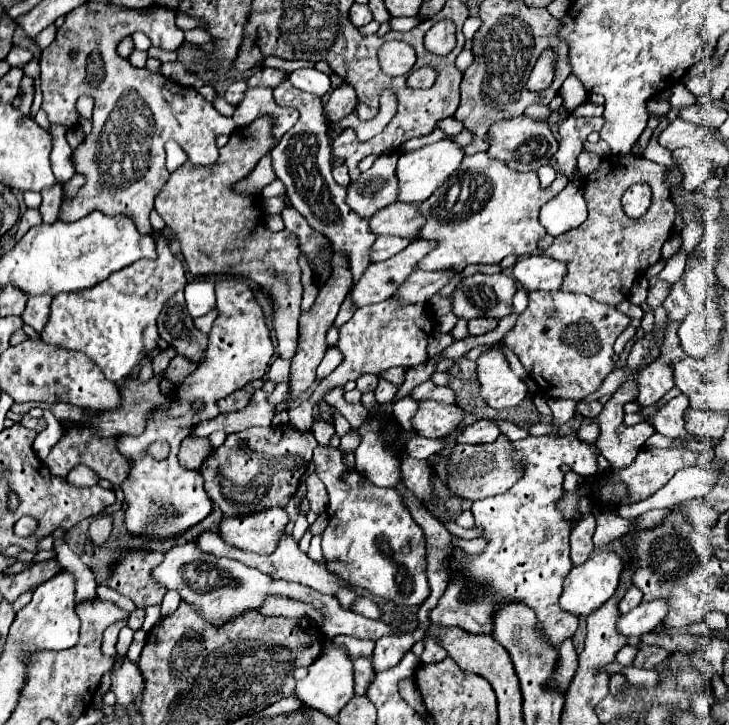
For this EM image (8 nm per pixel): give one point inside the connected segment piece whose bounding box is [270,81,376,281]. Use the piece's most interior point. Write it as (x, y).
(302, 161)

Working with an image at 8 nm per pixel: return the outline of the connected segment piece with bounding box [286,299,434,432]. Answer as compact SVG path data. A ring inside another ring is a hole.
M386 299L382 303L356 309L352 319L340 327L338 349L342 351L344 361L326 379L320 381L312 397L300 405L290 405L286 409L290 415L290 425L302 429L302 432L310 431L314 423L314 406L328 389L336 385L346 385L348 381L356 381L364 373L380 375L390 367L416 367L420 363L426 363L428 359L426 343L432 329L434 329L434 319L430 319L430 311L424 303L408 305L400 309L396 301Z

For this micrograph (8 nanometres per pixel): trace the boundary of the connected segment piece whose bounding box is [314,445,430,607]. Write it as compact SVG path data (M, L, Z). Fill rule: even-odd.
M318 445L314 449L314 465L330 495L330 523L322 533L322 549L330 571L338 573L348 585L396 605L422 605L430 595L424 533L402 503L398 491L376 487L358 471L348 469L342 453L334 447Z

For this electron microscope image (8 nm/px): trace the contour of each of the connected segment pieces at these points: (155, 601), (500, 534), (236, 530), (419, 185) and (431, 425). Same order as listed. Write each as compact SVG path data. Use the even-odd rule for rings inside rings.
M146 551L122 553L122 561L112 571L110 587L122 595L132 597L136 607L160 605L166 587L154 581L152 569L158 567L158 563L162 563L162 557L164 557L162 553L146 553ZM130 587L132 587L132 595L130 595Z
M570 431L568 435L542 435L542 437L526 437L522 441L512 443L512 461L514 465L522 467L522 477L502 495L486 497L482 501L476 501L472 505L472 515L476 519L476 527L482 529L482 537L486 539L486 549L478 555L466 555L462 557L462 569L450 577L450 583L440 597L438 605L434 611L430 611L430 621L444 625L444 627L460 627L466 629L468 633L482 633L482 635L492 635L494 629L494 613L508 601L518 601L528 605L538 619L538 629L542 637L558 647L562 641L574 637L576 627L578 627L578 617L572 617L570 613L564 613L558 605L560 593L562 593L562 581L572 569L570 561L570 547L568 547L568 537L572 527L568 521L564 521L562 513L558 511L556 503L562 499L564 489L562 489L562 471L560 465L569 465L573 471L581 476L592 476L598 470L598 455L600 449L596 443L586 443L582 441L576 431Z
M280 507L248 517L230 517L222 519L220 537L236 549L270 555L274 553L278 537L282 537L288 521L288 513Z
M446 137L438 143L432 143L422 149L416 149L412 153L402 155L396 165L396 177L398 177L398 199L396 201L400 201L400 203L426 201L460 167L462 159L464 159L462 147Z
M418 401L418 409L412 417L414 431L422 437L446 437L458 429L466 411L458 405L438 401Z

